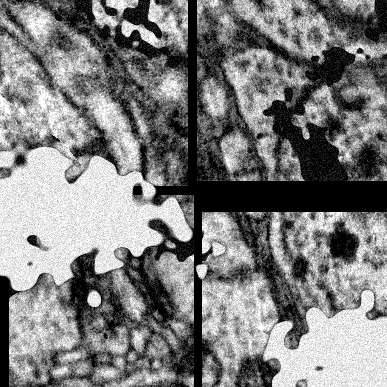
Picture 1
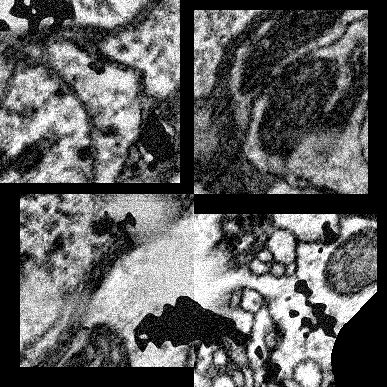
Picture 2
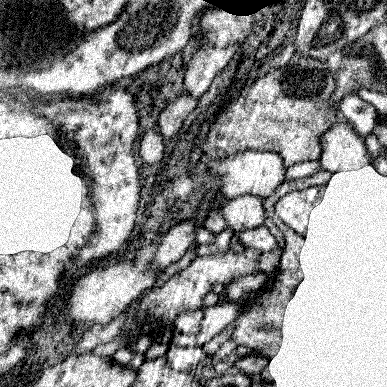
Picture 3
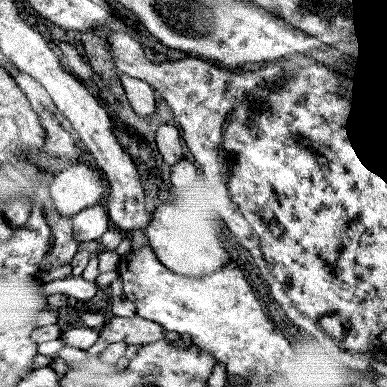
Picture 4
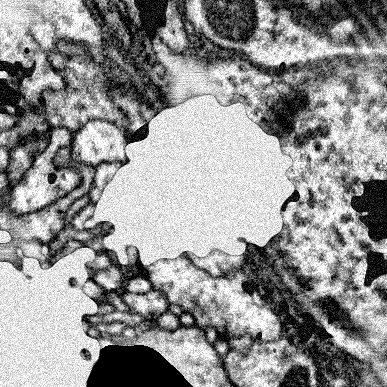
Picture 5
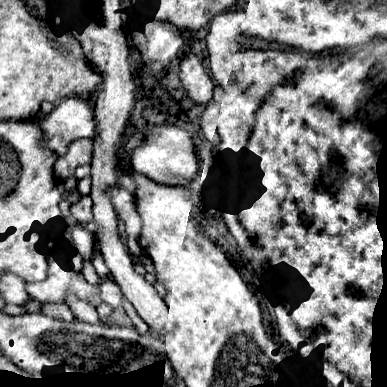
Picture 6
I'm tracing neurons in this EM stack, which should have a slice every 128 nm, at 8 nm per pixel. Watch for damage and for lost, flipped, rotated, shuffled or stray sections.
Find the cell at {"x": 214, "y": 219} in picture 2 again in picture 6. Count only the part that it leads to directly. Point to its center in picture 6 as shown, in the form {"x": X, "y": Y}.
{"x": 166, "y": 156}

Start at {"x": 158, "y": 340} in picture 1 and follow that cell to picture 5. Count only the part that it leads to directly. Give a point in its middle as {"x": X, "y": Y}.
{"x": 115, "y": 329}

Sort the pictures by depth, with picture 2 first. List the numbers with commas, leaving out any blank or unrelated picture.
2, 6, 1, 4, 5, 3

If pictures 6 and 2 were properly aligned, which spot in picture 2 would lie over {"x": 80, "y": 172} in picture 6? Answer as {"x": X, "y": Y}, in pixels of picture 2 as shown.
{"x": 264, "y": 264}

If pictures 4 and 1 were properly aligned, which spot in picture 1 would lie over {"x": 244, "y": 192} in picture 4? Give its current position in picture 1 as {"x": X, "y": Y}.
{"x": 301, "y": 226}

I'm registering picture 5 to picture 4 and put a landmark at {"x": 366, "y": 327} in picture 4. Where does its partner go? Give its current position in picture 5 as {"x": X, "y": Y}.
{"x": 367, "y": 323}

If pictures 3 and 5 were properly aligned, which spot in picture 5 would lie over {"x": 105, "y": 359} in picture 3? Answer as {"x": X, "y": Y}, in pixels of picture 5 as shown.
{"x": 245, "y": 332}

